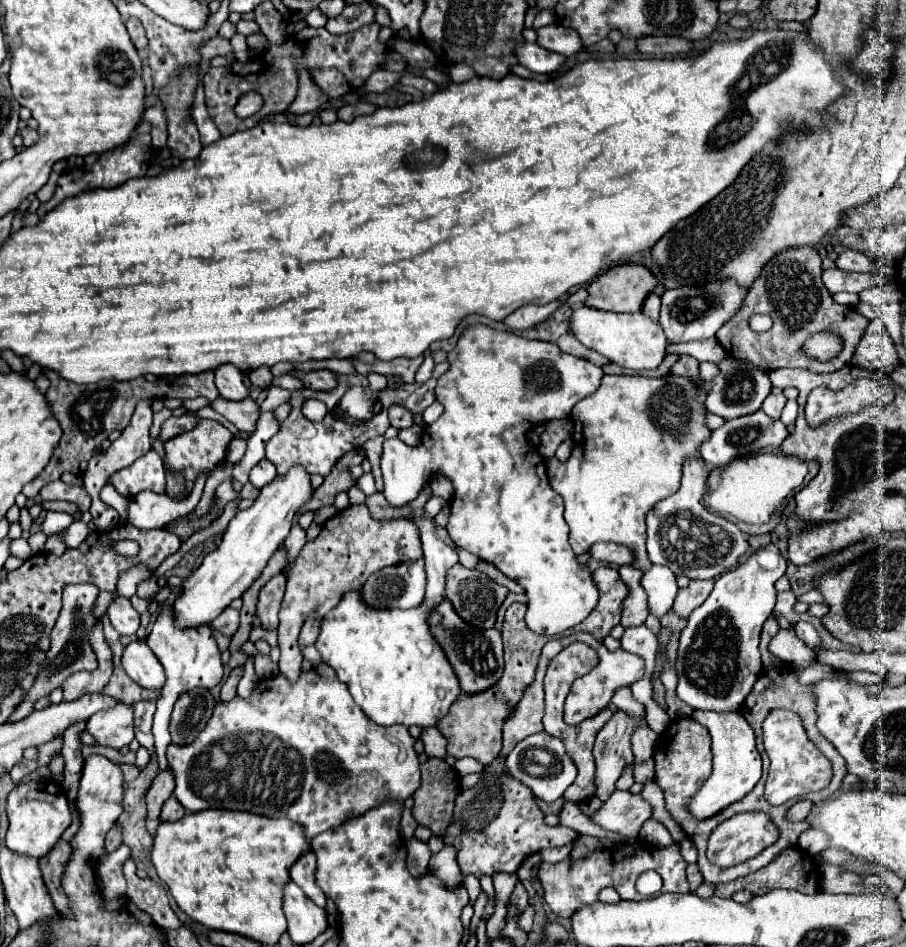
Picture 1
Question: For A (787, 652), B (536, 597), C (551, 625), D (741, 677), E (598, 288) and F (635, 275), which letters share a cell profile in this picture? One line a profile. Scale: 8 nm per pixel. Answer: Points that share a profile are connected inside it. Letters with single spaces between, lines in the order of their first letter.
A
B C
D
E F

